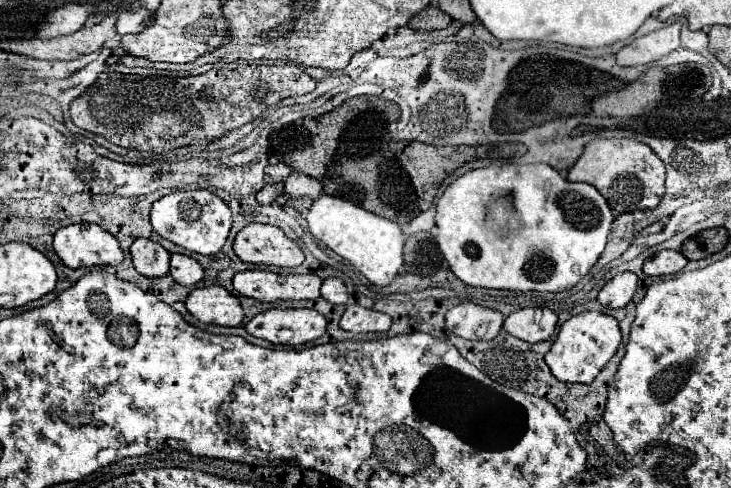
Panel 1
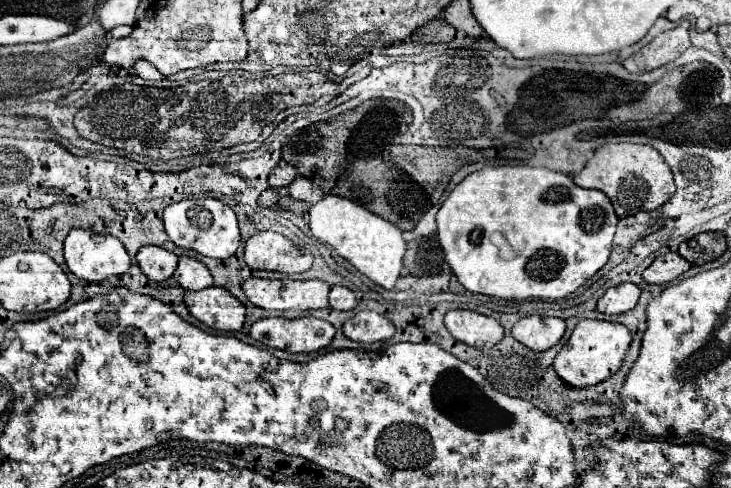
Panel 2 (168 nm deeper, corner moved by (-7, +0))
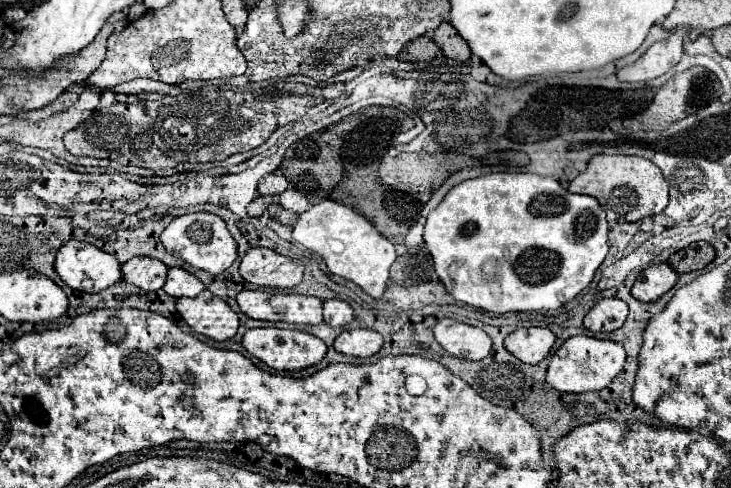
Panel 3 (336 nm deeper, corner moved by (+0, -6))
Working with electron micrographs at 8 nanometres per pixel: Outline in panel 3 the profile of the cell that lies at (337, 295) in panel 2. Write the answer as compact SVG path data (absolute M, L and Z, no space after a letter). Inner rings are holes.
M325 300L323 302L323 316L329 326L347 326L353 322L353 308L343 300Z

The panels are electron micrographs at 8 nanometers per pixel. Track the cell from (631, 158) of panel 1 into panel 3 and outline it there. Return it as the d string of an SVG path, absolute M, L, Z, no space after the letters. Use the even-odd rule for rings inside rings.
M597 154L589 160L589 166L583 174L579 174L569 184L569 192L573 194L587 194L597 198L597 202L607 212L607 220L619 220L619 222L637 222L645 216L661 214L669 200L669 186L647 158L637 156L607 156Z

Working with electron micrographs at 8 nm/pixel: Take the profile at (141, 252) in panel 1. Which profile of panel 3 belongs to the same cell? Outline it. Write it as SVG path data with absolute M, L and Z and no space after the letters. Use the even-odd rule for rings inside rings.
M131 258L129 262L121 266L123 280L145 292L163 288L167 270L169 268L161 260L155 260L155 258Z

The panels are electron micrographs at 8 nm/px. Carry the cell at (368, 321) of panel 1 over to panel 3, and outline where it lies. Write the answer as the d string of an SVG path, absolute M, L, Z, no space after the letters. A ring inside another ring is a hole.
M355 328L355 330L343 330L335 342L333 348L345 356L357 356L357 358L369 358L377 354L383 346L383 336L369 328Z

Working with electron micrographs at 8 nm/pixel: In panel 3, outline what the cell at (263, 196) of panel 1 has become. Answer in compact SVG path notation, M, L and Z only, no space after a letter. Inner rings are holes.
M257 196L257 198L247 206L247 214L249 214L249 216L263 216L263 214L267 212L267 208L269 208L271 202L273 202L271 198Z

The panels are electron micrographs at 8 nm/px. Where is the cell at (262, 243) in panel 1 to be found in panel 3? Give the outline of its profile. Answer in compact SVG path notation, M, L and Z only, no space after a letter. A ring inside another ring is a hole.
M251 248L239 266L245 282L255 286L287 290L303 280L303 264L269 248Z

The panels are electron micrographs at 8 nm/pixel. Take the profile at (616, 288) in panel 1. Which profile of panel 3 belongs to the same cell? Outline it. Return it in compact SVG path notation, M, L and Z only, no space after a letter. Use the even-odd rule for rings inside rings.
M617 298L599 300L583 318L583 326L591 332L611 332L623 326L627 318L627 304Z

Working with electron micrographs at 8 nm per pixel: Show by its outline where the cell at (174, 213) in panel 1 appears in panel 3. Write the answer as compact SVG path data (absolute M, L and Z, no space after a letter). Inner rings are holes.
M195 212L195 214L185 214L175 218L161 234L161 242L165 250L183 262L187 262L193 268L205 270L213 276L223 274L235 260L237 260L237 242L227 230L227 224L209 212Z

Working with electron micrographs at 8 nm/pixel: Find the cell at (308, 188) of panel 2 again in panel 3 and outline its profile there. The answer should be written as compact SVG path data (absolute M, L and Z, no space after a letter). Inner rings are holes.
M285 190L281 196L279 196L279 204L287 210L293 210L297 214L305 212L309 208L309 200L305 198L305 194L301 194L299 190Z

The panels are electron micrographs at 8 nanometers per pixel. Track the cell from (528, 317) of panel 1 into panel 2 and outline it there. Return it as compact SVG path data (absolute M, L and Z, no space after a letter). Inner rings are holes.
M526 316L514 324L512 336L532 350L546 350L548 346L558 344L558 340L564 336L564 330L566 324L562 318Z

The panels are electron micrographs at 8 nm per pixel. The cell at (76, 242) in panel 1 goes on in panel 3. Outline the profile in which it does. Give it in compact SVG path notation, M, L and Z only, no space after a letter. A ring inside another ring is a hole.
M69 240L65 242L53 264L55 272L69 286L79 290L85 278L95 282L95 292L101 292L121 280L121 264L111 254L93 244Z

